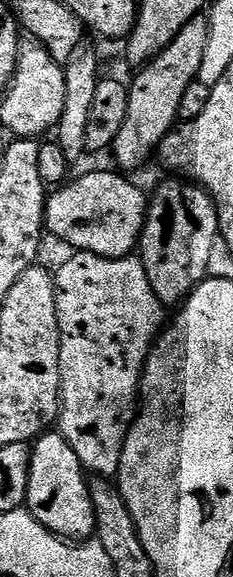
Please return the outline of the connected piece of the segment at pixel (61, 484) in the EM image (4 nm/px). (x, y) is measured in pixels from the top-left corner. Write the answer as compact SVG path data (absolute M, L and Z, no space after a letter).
M44 433L34 440L25 507L46 531L53 532L60 539L87 541L94 536L95 514L89 479L77 453L73 453L63 435Z

